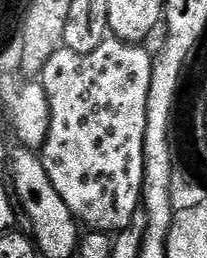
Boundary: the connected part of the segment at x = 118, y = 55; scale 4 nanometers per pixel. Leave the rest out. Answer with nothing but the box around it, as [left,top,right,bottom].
[39,38,154,234]

